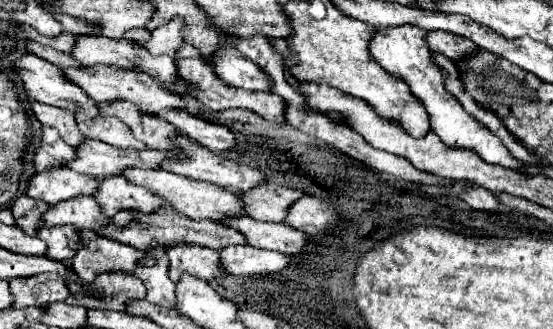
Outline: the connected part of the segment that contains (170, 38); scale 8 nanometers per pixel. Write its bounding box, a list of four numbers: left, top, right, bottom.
[131,18,183,56]

